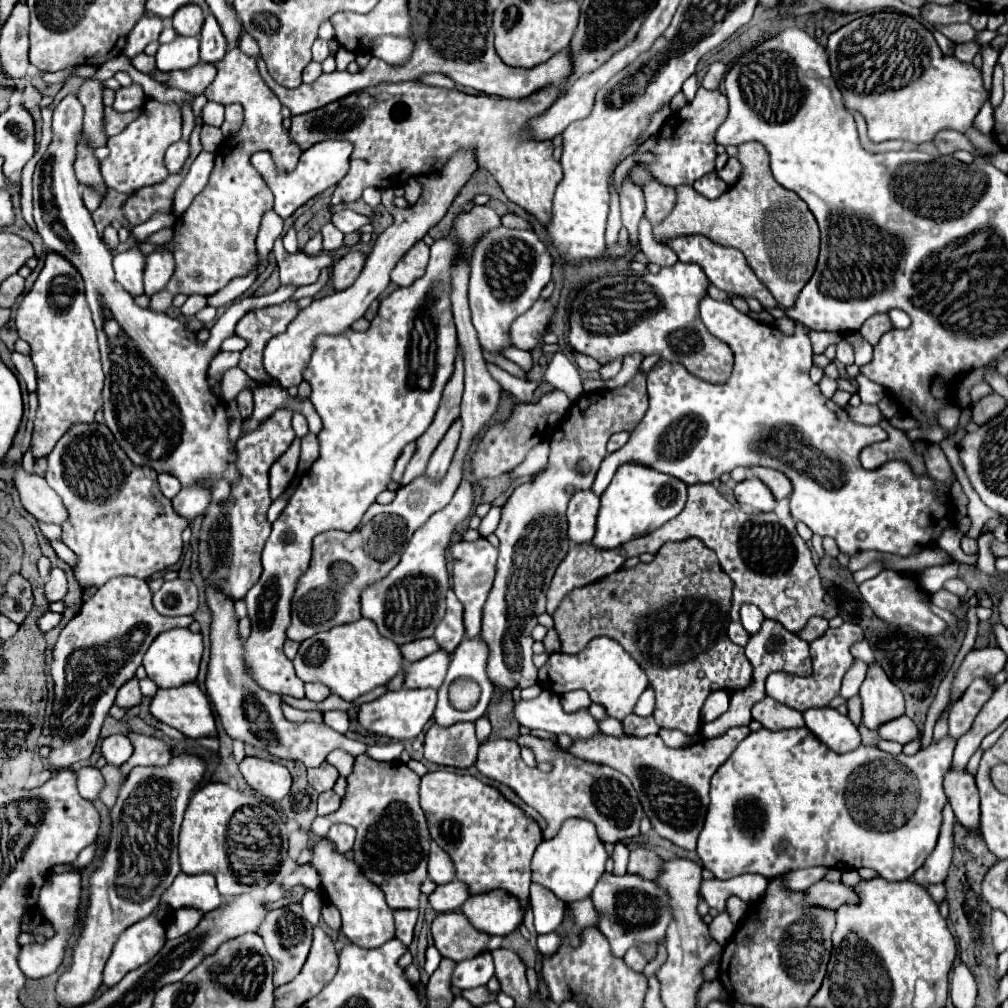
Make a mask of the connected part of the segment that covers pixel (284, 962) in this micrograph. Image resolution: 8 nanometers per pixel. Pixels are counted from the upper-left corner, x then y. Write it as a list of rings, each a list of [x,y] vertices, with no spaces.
[[[291,904],[291,906],[285,906],[285,908],[277,908],[277,910],[271,910],[265,920],[261,922],[259,926],[259,936],[263,938],[265,946],[267,946],[267,952],[273,960],[273,984],[275,986],[281,986],[281,984],[287,984],[289,980],[293,980],[305,960],[307,960],[307,954],[309,954],[309,948],[311,948],[311,940],[313,940],[313,926],[303,918],[303,910],[299,904]]]

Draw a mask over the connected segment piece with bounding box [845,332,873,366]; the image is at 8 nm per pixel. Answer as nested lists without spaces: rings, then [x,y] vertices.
[[[857,332],[855,334],[845,334],[845,340],[851,342],[853,348],[855,348],[855,364],[857,366],[865,366],[867,362],[871,362],[873,346],[869,342],[865,342]]]

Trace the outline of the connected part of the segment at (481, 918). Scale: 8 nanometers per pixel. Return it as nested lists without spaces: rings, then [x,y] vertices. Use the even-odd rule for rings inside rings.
[[[491,890],[485,894],[471,896],[461,912],[469,918],[475,930],[489,936],[507,936],[521,924],[521,908],[517,898],[503,890]]]

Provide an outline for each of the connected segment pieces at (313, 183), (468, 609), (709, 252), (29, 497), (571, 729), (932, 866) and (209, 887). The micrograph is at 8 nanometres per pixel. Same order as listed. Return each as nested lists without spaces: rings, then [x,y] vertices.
[[[323,140],[313,144],[309,150],[301,154],[301,160],[293,172],[277,172],[277,166],[269,158],[269,152],[257,152],[251,156],[251,164],[257,166],[257,170],[263,174],[267,180],[267,186],[271,188],[275,196],[275,212],[281,218],[289,218],[299,206],[303,206],[307,200],[313,196],[325,192],[331,186],[337,186],[339,180],[347,174],[349,170],[349,158],[353,152],[353,144],[347,140]]]
[[[479,538],[475,542],[457,542],[451,546],[451,560],[453,560],[451,588],[455,590],[457,598],[465,606],[463,612],[465,634],[467,638],[477,638],[481,634],[481,608],[487,600],[487,594],[495,578],[497,550],[485,538]]]
[[[679,236],[679,238],[671,240],[669,246],[675,250],[675,254],[679,256],[681,262],[699,264],[705,270],[705,276],[709,278],[709,282],[713,286],[717,286],[717,288],[721,288],[725,292],[735,292],[735,294],[741,294],[741,296],[757,298],[765,308],[775,308],[777,306],[777,302],[771,296],[771,292],[757,280],[757,276],[753,274],[753,270],[745,262],[745,256],[739,250],[713,244],[705,236]]]
[[[21,464],[15,466],[13,484],[19,492],[23,508],[41,522],[61,524],[67,520],[67,510],[61,504],[59,496],[49,488],[49,484],[37,476],[23,470]]]
[[[543,690],[533,700],[519,700],[513,706],[513,718],[529,730],[545,730],[551,734],[569,734],[571,738],[591,738],[599,734],[597,720],[589,710],[567,714],[561,708],[559,696]]]
[[[947,804],[943,810],[943,826],[941,826],[941,834],[939,834],[939,842],[937,848],[933,850],[933,854],[925,860],[925,864],[913,874],[913,882],[921,884],[923,888],[927,888],[929,884],[939,884],[945,880],[949,864],[951,864],[951,856],[953,856],[953,810]]]
[[[179,874],[175,882],[163,894],[159,906],[167,908],[169,912],[181,908],[197,908],[201,912],[213,912],[221,906],[221,894],[217,892],[215,878],[209,874]]]

